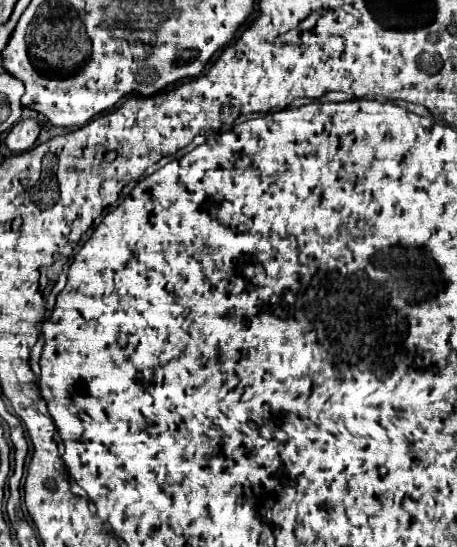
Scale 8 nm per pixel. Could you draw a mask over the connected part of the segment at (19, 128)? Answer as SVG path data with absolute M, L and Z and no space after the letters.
M24 119L18 121L10 133L8 133L5 144L14 153L22 153L34 147L36 139L40 135L40 125L36 119Z

